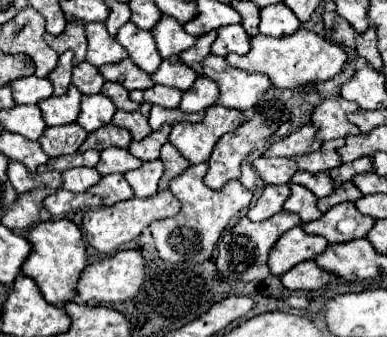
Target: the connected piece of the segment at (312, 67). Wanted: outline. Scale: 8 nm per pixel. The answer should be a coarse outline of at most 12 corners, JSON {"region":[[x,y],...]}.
{"region":[[296,30],[256,34],[230,66],[266,74],[276,88],[326,82],[346,62],[342,46]]}

